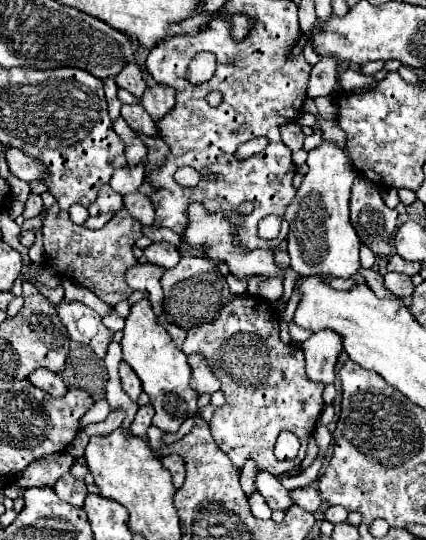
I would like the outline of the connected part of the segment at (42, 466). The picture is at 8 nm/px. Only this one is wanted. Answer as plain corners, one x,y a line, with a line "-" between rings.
54,453
52,457
42,457
40,461
34,461
32,465
28,465
28,469
24,469
18,475
16,485
22,489
42,487
42,485
52,487
62,475
70,471
72,463
74,463
74,457
70,457
68,453

